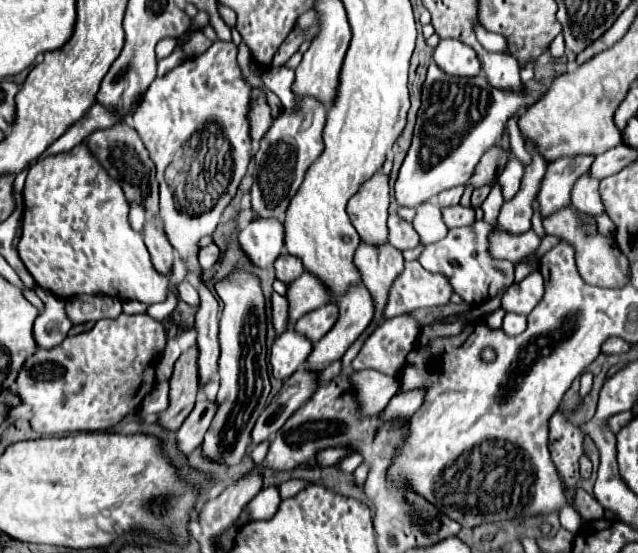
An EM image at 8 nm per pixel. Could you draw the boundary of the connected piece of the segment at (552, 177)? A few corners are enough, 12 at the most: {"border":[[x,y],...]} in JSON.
{"border":[[586,155],[550,161],[538,195],[542,219],[570,205],[590,169]]}

